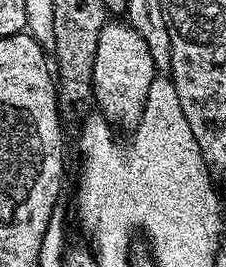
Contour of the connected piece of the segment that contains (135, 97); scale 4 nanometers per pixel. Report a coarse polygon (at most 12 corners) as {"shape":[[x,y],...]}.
{"shape":[[107,21],[94,66],[97,110],[142,120],[156,68],[129,22]]}

